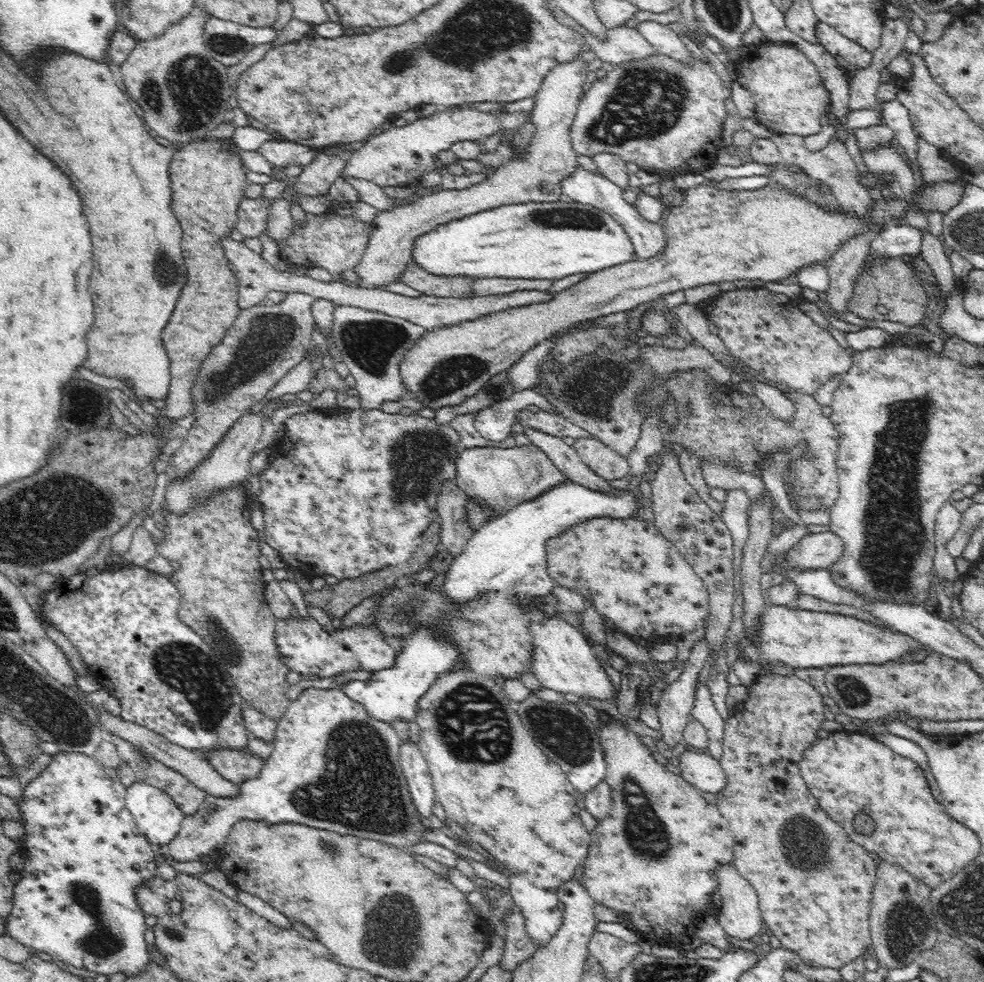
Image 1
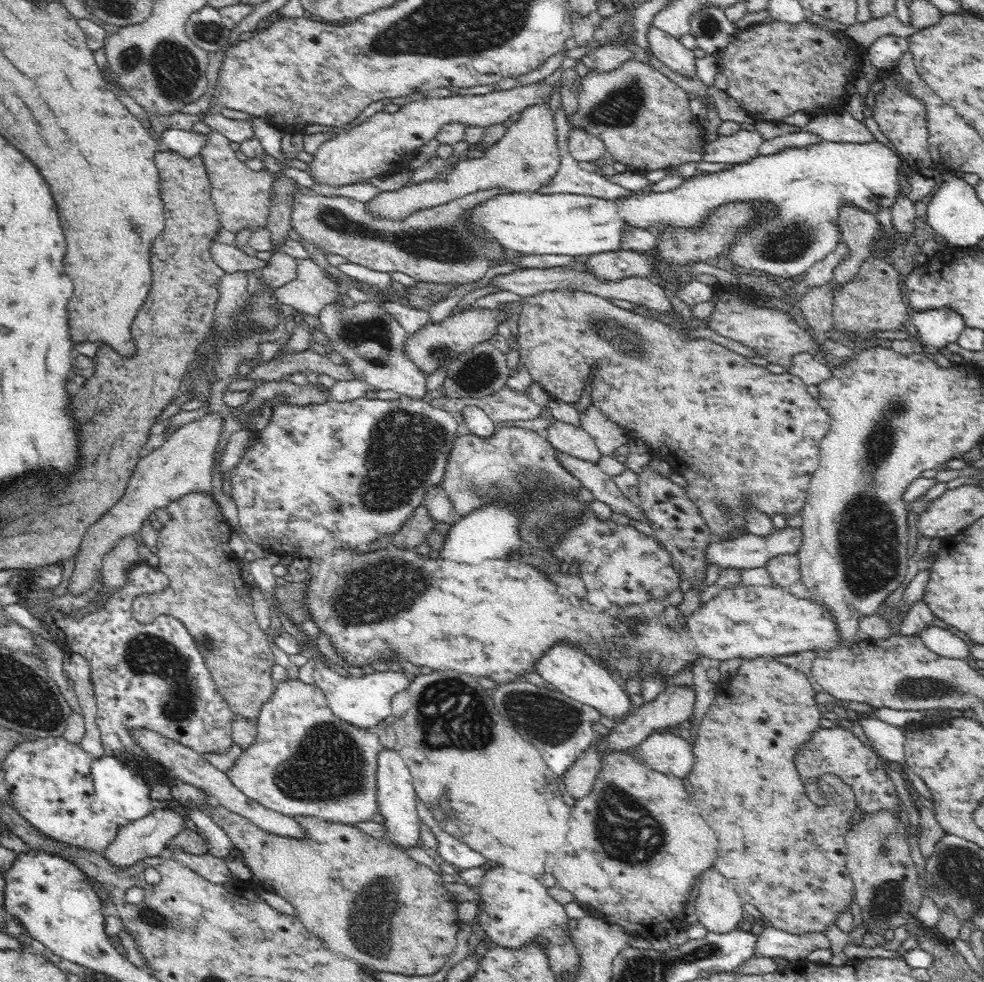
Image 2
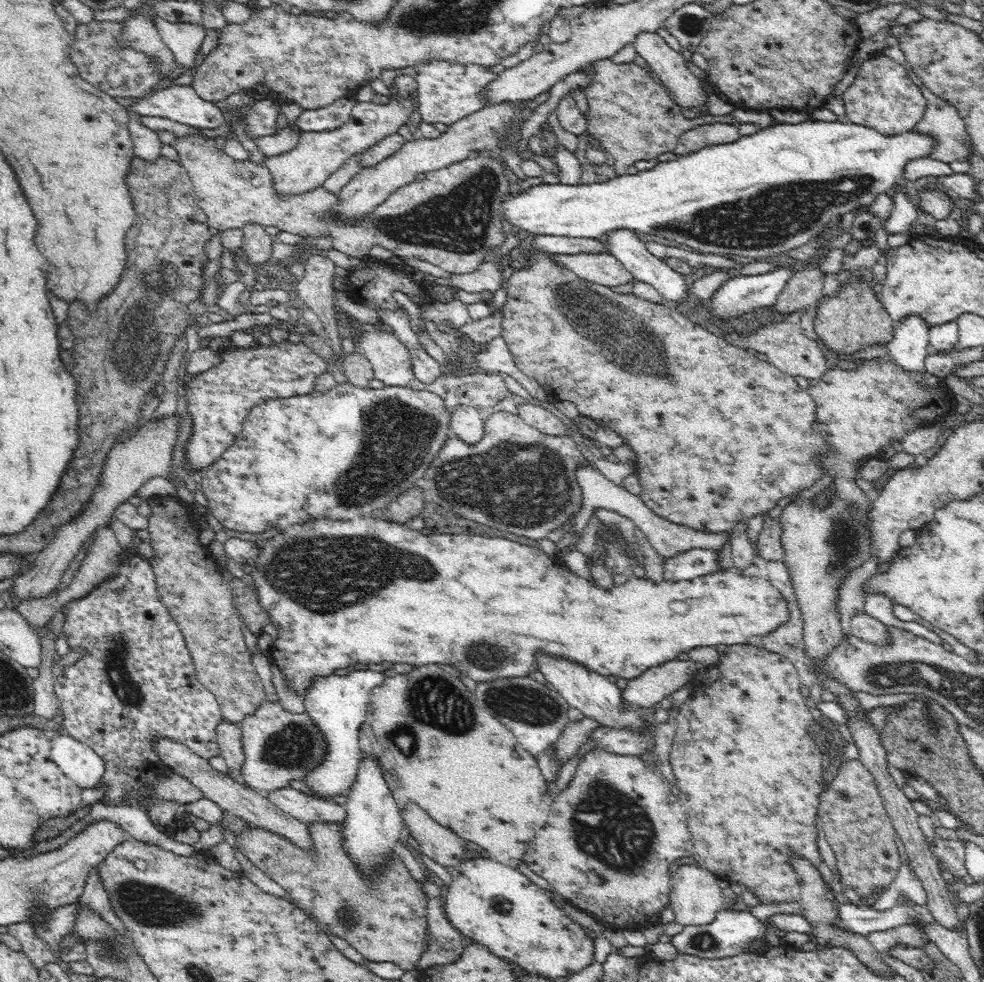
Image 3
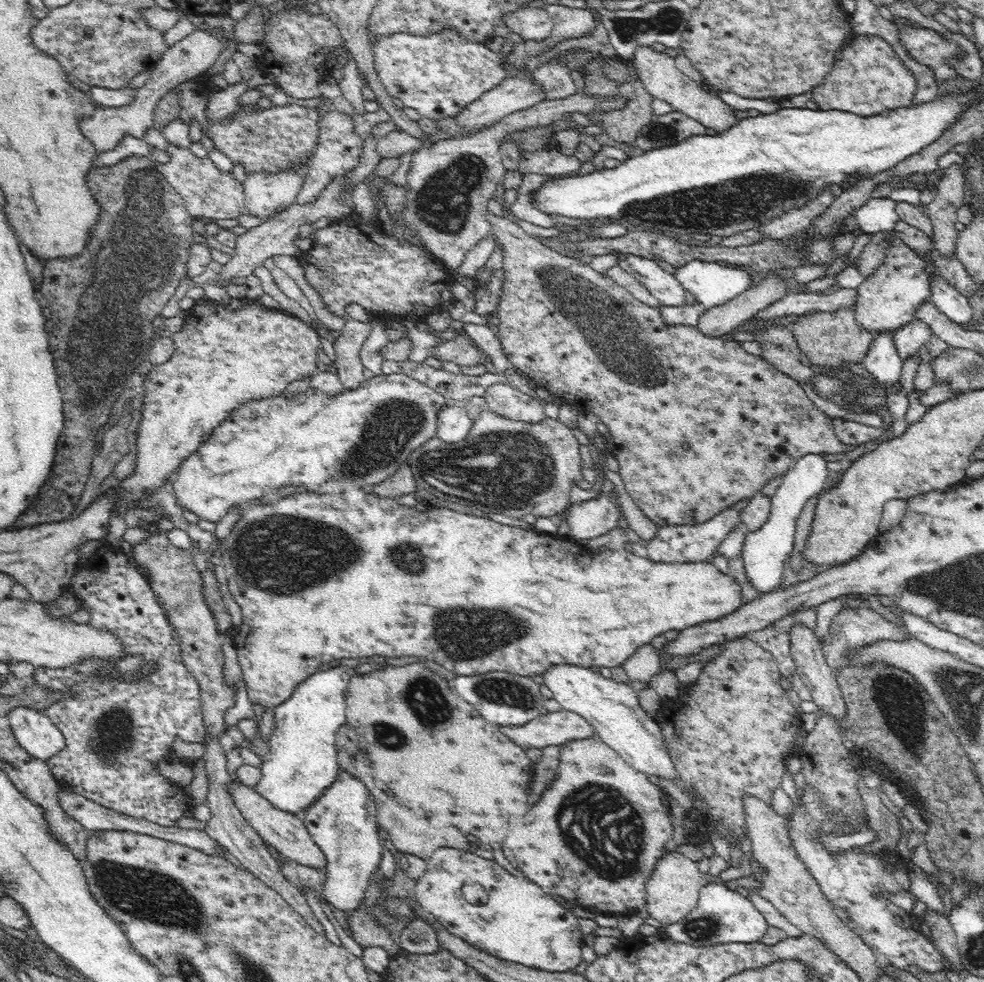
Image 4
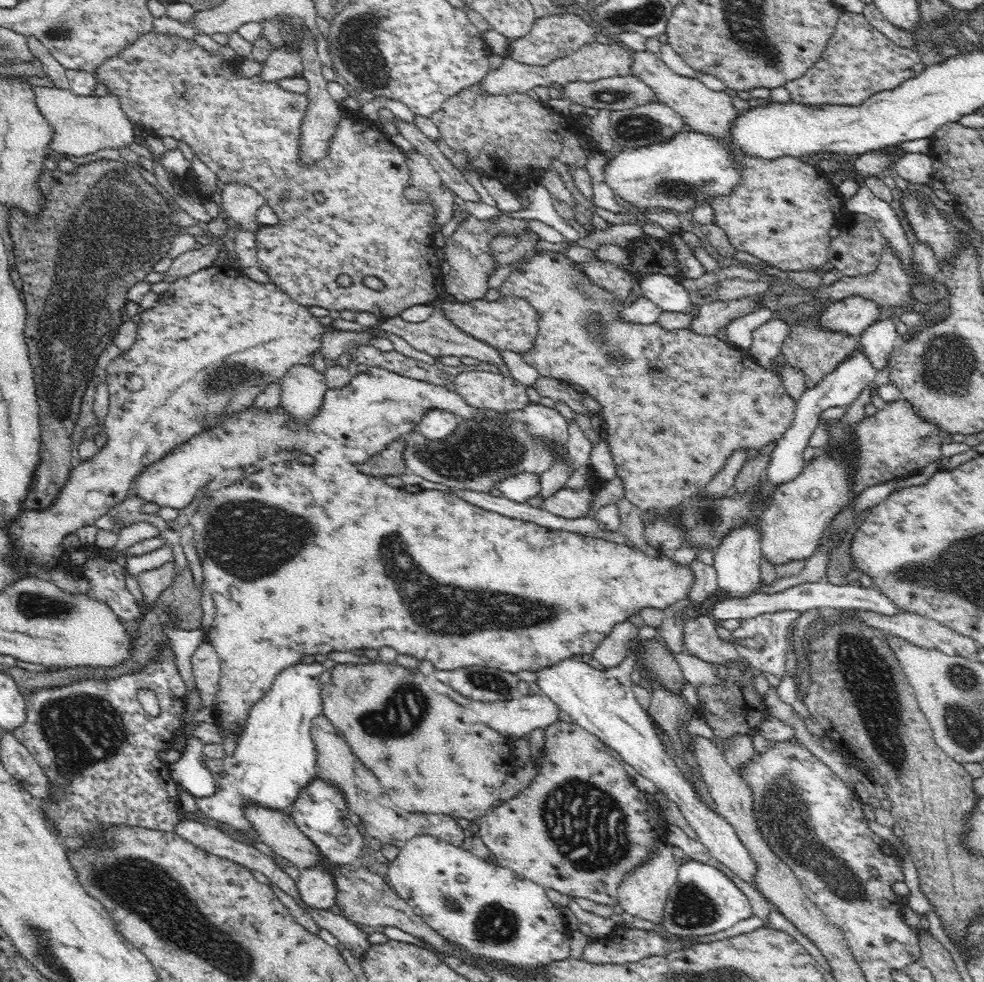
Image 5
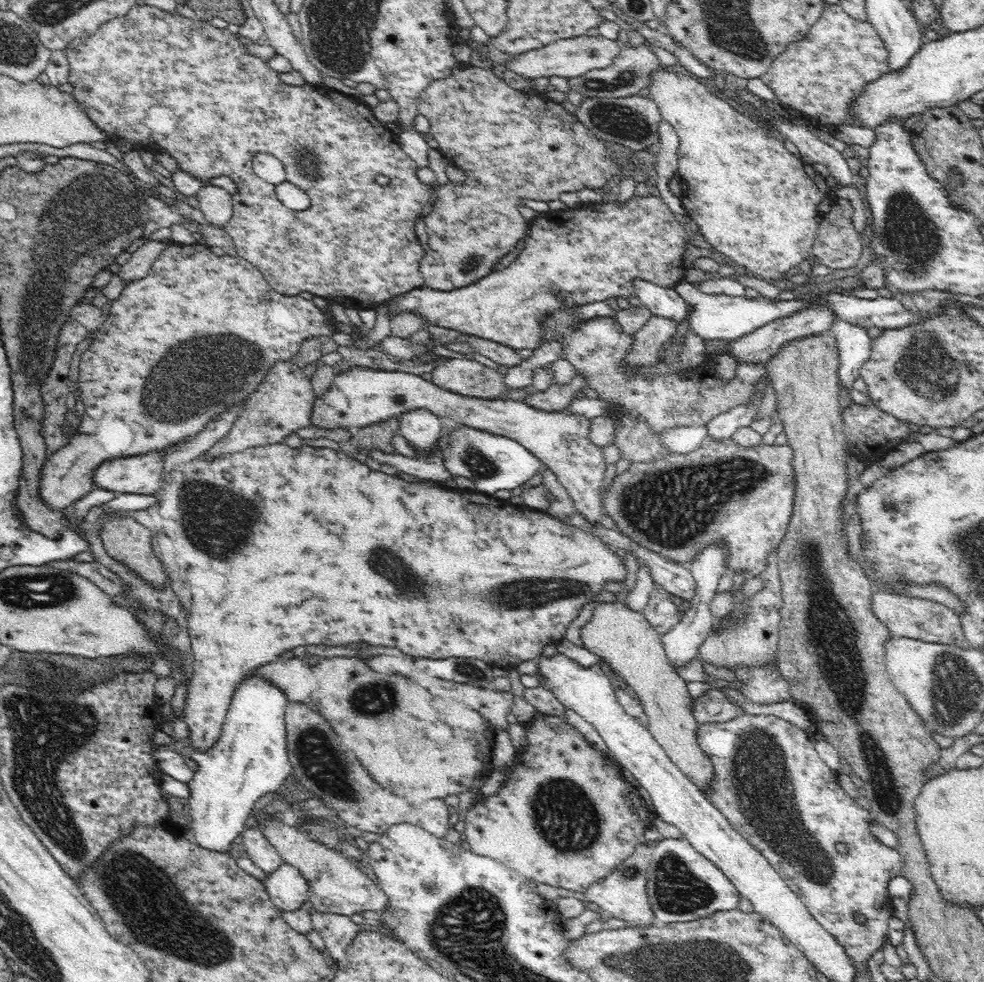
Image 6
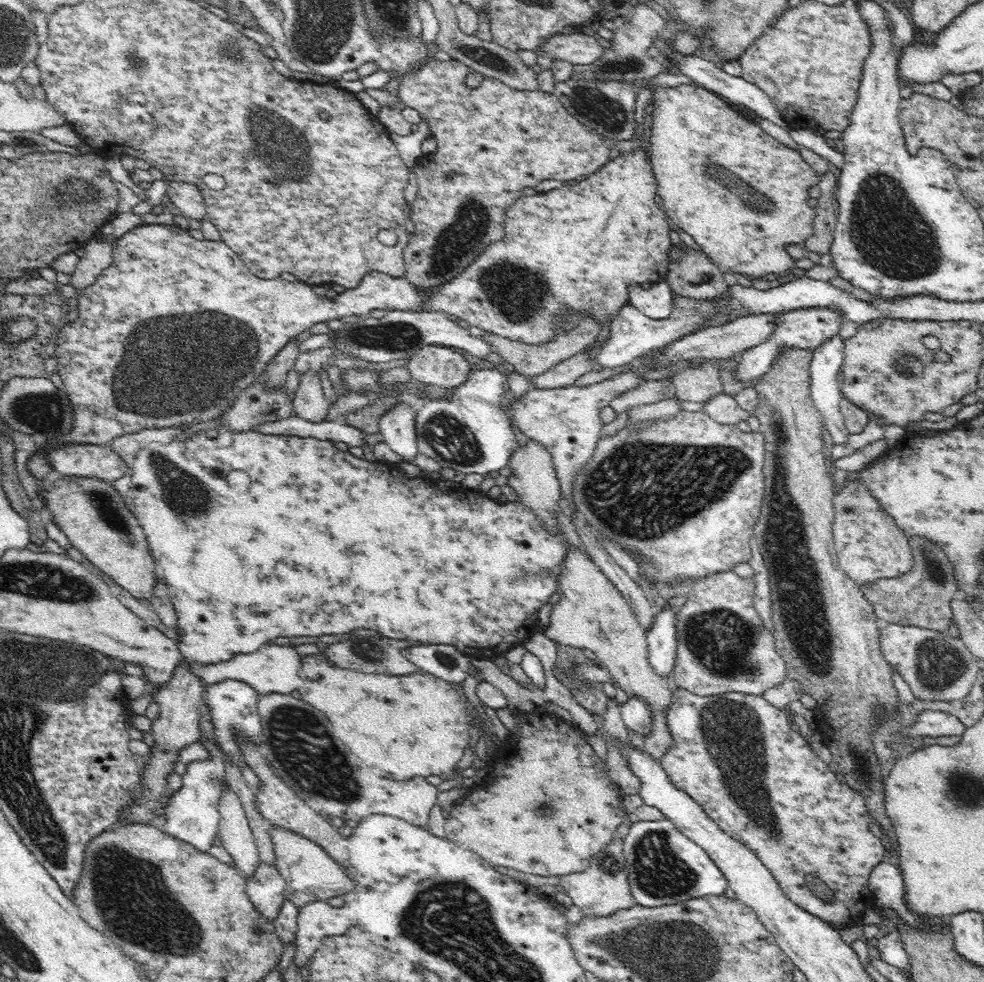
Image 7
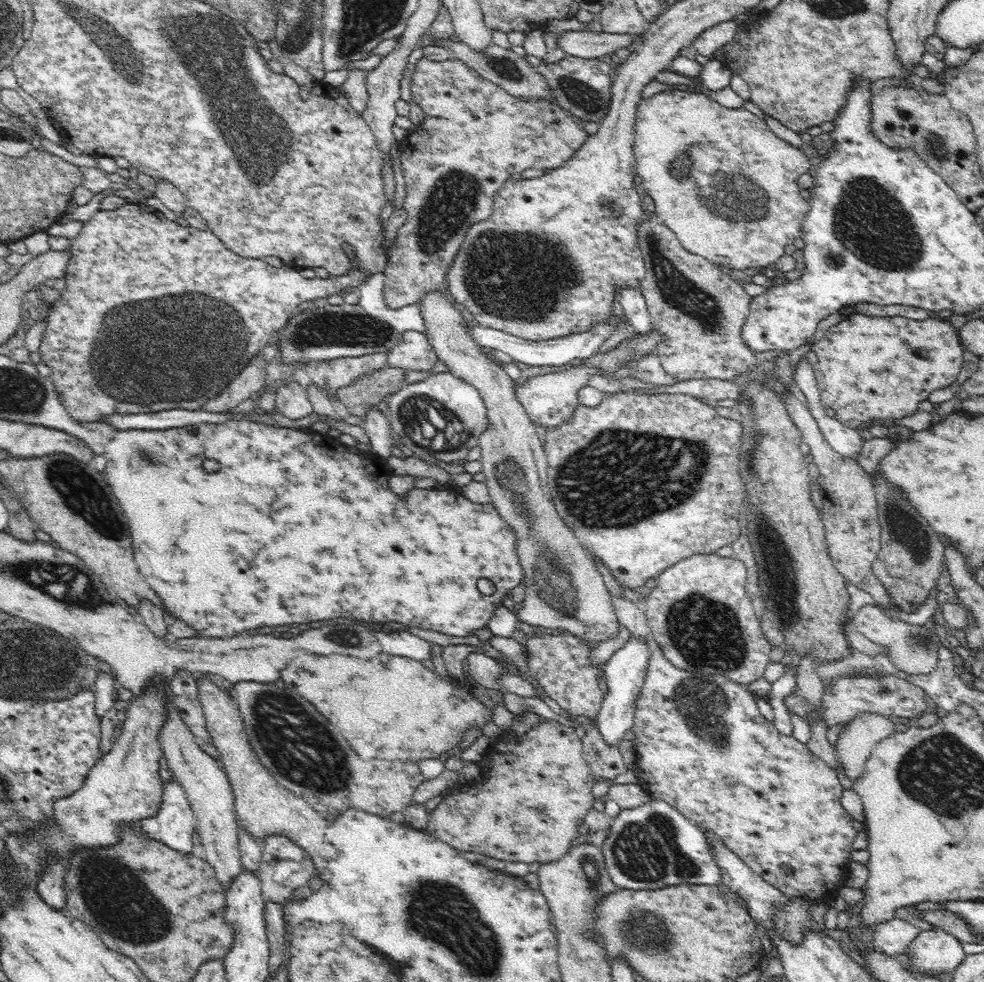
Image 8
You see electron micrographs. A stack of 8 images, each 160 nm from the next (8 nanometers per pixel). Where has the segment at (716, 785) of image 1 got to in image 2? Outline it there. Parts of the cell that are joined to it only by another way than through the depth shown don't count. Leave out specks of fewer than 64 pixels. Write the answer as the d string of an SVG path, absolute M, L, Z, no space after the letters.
M674 731L652 733L629 752L657 772L666 776L678 776L684 781L692 776L698 764L693 745Z

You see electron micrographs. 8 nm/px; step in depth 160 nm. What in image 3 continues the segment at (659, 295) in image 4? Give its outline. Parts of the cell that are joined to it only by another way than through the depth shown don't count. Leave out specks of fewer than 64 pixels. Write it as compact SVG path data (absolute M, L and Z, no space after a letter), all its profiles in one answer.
M618 229L608 233L607 251L615 256L626 270L629 270L638 281L646 282L653 286L663 297L668 300L685 300L688 297L688 290L690 289L689 280L686 280L684 270L675 271L668 266L664 260L656 257L646 247L644 241L636 231L630 229Z

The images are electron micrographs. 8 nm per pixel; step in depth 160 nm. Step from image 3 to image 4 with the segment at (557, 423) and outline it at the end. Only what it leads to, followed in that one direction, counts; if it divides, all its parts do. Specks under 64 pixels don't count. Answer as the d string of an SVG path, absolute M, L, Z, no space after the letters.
M497 384L486 389L486 392L481 401L482 407L499 416L530 424L540 424L546 420L544 403L522 393L516 387Z

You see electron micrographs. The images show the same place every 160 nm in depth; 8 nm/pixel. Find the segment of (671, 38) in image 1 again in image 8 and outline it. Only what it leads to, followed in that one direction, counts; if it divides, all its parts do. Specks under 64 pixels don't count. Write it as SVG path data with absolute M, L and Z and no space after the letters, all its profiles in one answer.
M694 87L694 91L677 90L670 88L666 92L655 94L652 98L643 99L637 106L635 116L635 152L636 184L642 188L642 195L649 198L656 207L658 219L664 223L673 235L679 239L681 246L688 252L711 260L713 263L724 265L729 269L753 272L756 268L771 268L777 260L786 255L786 246L794 244L800 236L804 216L808 214L805 202L797 180L802 174L810 173L811 160L799 148L783 141L770 127L770 124L744 109L732 110L725 108L711 100L706 91Z

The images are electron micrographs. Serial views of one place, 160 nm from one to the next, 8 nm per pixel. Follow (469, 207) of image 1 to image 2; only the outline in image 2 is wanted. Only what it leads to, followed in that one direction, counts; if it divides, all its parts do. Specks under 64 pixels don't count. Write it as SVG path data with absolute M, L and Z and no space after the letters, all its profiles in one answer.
M548 100L525 108L509 125L506 134L484 153L483 158L460 161L448 175L432 181L414 183L395 192L378 194L366 208L374 219L404 220L420 209L437 207L488 188L504 189L502 193L538 193L560 170L560 149L557 143L555 110Z

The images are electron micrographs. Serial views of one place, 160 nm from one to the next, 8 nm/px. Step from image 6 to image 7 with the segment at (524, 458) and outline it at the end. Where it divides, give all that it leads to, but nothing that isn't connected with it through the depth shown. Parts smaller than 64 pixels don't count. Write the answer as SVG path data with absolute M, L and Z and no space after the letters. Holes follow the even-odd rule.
M478 368L474 371L469 379L459 387L455 389L446 390L445 397L439 401L427 401L426 405L420 410L416 411L417 414L417 430L418 430L418 451L429 458L432 458L440 463L443 462L445 467L452 467L452 469L462 472L462 474L480 474L484 476L497 476L501 474L500 471L511 467L509 462L511 458L517 454L519 449L518 441L516 441L516 435L511 430L511 422L506 416L501 415L501 400L506 391L504 386L507 384L508 374L498 371L498 369L483 369ZM438 422L441 422L441 428L445 434L453 438L460 444L460 448L457 451L455 460L450 461L446 459L437 449L436 445L431 442L432 427Z

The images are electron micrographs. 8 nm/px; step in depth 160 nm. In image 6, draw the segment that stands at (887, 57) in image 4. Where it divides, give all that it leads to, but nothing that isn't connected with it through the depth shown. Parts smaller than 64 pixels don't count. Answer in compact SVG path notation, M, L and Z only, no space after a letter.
M828 3L824 8L821 19L803 41L788 45L761 80L774 90L785 109L797 115L805 114L811 122L847 124L851 119L851 105L866 86L889 71L885 66L887 50L872 23L852 18L840 5Z

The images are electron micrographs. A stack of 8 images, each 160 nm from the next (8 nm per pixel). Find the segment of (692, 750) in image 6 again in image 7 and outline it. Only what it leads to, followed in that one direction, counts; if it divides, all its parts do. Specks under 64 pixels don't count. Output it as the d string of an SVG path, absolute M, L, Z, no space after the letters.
M569 546L567 559L566 570L559 576L560 599L552 608L552 624L540 626L539 630L559 644L594 651L604 662L612 680L620 684L628 696L648 705L652 713L652 730L646 735L643 749L654 758L664 758L675 747L666 715L673 701L676 683L672 675L662 676L653 669L647 653L648 629L639 623L615 584L576 546Z

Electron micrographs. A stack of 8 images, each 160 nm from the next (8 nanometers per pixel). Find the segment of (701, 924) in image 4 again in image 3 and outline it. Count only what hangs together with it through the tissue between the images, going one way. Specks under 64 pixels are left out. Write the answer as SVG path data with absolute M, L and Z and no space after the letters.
M716 912L715 919L707 925L685 926L683 932L675 934L671 943L684 955L692 955L706 960L718 960L746 953L752 946L752 942L766 939L768 926L760 920L756 920L748 912Z

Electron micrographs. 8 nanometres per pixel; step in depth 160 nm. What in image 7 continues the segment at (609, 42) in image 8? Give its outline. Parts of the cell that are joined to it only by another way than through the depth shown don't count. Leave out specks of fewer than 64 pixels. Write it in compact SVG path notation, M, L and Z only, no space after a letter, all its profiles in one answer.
M576 32L548 37L539 45L554 62L562 60L574 65L591 65L604 56L605 48L588 34Z

